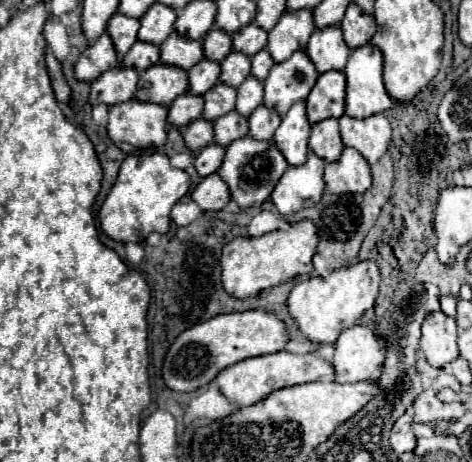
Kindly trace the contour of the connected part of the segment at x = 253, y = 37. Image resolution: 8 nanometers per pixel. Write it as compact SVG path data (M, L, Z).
M250 23L250 25L242 27L242 31L232 33L234 49L242 51L250 57L266 47L266 39L268 39L268 33L262 27L258 27L256 23Z

